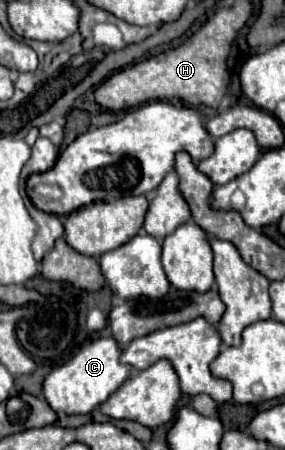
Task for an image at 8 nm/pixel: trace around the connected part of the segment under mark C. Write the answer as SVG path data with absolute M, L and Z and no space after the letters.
M101 336L97 340L85 342L81 348L77 348L77 352L69 358L69 362L65 362L49 372L49 376L43 382L45 400L51 404L51 408L55 412L65 412L65 414L89 414L89 412L97 410L99 404L103 404L103 400L107 400L107 396L111 396L113 392L117 392L121 388L121 384L131 376L131 366L123 364L119 360L121 352L123 352L123 348L113 336Z

